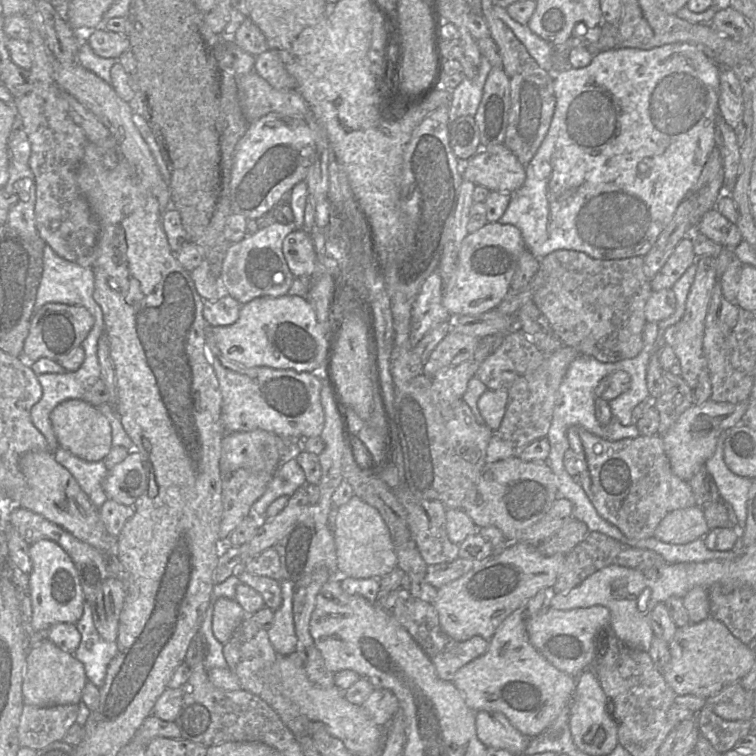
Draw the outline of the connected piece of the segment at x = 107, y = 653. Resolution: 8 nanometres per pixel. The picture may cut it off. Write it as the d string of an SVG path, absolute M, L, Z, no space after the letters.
M84 603L83 614L75 625L81 641L73 655L84 665L87 680L100 689L104 685L108 665L117 654L117 642L108 642L100 637L89 603Z

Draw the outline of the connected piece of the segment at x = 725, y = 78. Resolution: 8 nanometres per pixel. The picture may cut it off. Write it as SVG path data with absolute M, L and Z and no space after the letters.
M721 67L719 116L732 128L743 121L744 106L741 84L734 71Z

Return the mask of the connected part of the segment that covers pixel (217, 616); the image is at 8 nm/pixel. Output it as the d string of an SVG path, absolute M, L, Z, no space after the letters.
M221 597L214 606L212 629L218 641L225 644L236 628L248 616L242 606L233 598Z

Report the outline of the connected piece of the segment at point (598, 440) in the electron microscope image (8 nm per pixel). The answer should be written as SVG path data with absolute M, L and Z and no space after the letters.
M574 425L568 428L567 438L569 449L584 452L586 460L586 469L574 478L584 489L598 514L618 527L629 539L653 537L656 527L669 512L696 505L689 483L672 471L662 436L639 435L636 438L609 441Z

